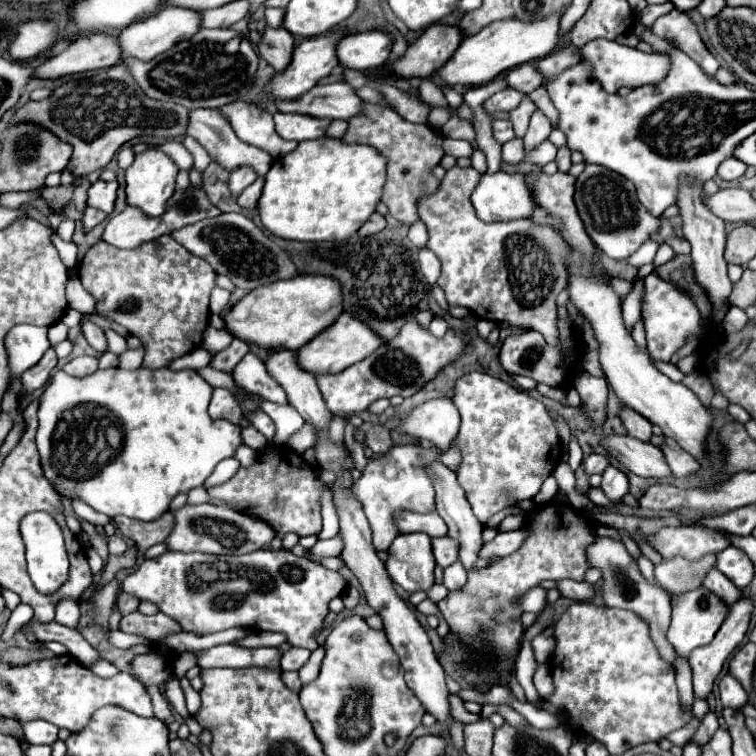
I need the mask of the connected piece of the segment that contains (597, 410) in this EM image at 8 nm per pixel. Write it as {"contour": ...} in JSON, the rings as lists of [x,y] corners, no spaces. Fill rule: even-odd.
{"contour":[[[587,371],[579,373],[573,381],[573,387],[579,391],[583,407],[587,415],[595,421],[601,423],[605,419],[605,403],[607,403],[607,381],[589,375]]]}

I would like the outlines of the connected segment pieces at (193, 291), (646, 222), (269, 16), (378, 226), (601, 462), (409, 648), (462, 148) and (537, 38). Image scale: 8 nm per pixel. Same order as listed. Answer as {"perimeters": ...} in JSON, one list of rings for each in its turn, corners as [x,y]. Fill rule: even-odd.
{"perimeters":[[[[171,235],[143,243],[135,251],[119,251],[99,241],[79,261],[77,275],[93,295],[95,311],[141,339],[145,347],[141,367],[169,367],[173,359],[201,347],[203,331],[209,325],[209,295],[217,273],[207,261],[197,259],[175,243]]],[[[587,165],[585,171],[577,177],[575,205],[595,247],[611,259],[621,261],[631,257],[647,239],[651,239],[661,229],[661,219],[649,215],[649,211],[639,203],[635,185],[623,175],[613,173],[601,165]]],[[[265,9],[265,19],[267,19],[267,25],[269,27],[273,27],[273,29],[277,29],[277,27],[281,27],[281,19],[283,19],[283,9]]],[[[373,213],[373,215],[363,223],[363,227],[359,229],[359,235],[361,235],[361,237],[369,237],[369,235],[379,233],[381,229],[385,229],[385,219],[383,219],[383,215]]],[[[589,455],[587,459],[585,459],[585,463],[583,463],[583,469],[585,469],[585,473],[601,473],[601,471],[605,471],[609,467],[609,461],[607,461],[607,457],[605,455]]],[[[331,485],[331,489],[333,489],[333,503],[335,503],[337,515],[339,515],[339,531],[341,531],[343,541],[345,541],[345,549],[343,549],[341,559],[351,569],[351,573],[359,579],[359,583],[365,591],[367,603],[373,607],[373,611],[377,615],[381,615],[387,639],[393,645],[393,649],[399,655],[401,665],[405,669],[407,685],[415,691],[415,695],[421,699],[425,709],[437,717],[437,723],[441,725],[443,733],[447,733],[449,731],[447,719],[451,717],[449,715],[449,705],[447,705],[447,695],[449,693],[447,693],[447,685],[445,685],[445,671],[437,661],[433,645],[431,645],[425,629],[417,621],[415,613],[411,611],[411,607],[393,589],[393,581],[387,575],[385,563],[377,557],[377,551],[371,543],[371,529],[369,529],[369,523],[367,523],[363,511],[361,511],[361,505],[351,497],[351,491],[339,493],[339,491],[335,491],[335,485]]],[[[443,137],[443,149],[447,155],[453,155],[453,157],[471,157],[473,153],[473,147],[469,141],[457,141],[449,137]]],[[[555,11],[539,21],[521,21],[517,17],[501,19],[485,29],[481,29],[477,35],[467,37],[455,55],[437,71],[437,75],[447,85],[483,85],[499,77],[501,73],[509,71],[511,67],[523,65],[533,59],[543,59],[555,51],[559,45],[559,21],[563,17],[563,11]]]]}

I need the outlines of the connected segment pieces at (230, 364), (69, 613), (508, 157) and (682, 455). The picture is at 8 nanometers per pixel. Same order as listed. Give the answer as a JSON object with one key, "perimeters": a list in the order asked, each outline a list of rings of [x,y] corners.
{"perimeters":[[[[235,337],[233,343],[231,343],[227,349],[223,349],[223,351],[219,351],[219,353],[215,355],[211,367],[229,373],[229,371],[233,371],[235,365],[245,357],[247,351],[249,351],[249,345],[247,345],[245,341],[241,341],[241,339]]],[[[63,599],[59,605],[57,605],[57,615],[55,615],[55,621],[65,625],[65,627],[79,627],[79,603],[75,603],[73,599]]],[[[513,137],[511,141],[507,141],[503,145],[503,161],[507,161],[507,163],[519,163],[519,161],[523,161],[523,157],[525,157],[525,149],[523,149],[521,139]]],[[[665,437],[663,445],[661,445],[661,451],[663,451],[665,461],[667,461],[667,465],[669,465],[669,469],[675,477],[685,477],[689,473],[699,471],[699,463],[687,451],[683,451],[673,439]]]]}

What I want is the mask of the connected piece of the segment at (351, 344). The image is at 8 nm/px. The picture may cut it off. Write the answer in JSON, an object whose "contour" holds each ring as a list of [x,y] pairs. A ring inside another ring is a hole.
{"contour":[[[343,313],[329,329],[325,329],[315,339],[311,339],[307,345],[303,345],[297,351],[297,355],[299,355],[301,367],[311,371],[313,375],[339,373],[339,371],[347,369],[349,365],[363,361],[367,355],[371,355],[383,343],[385,343],[385,339],[379,339],[379,335],[375,335],[375,331],[371,331],[371,327],[367,327],[367,323],[363,323],[361,319],[357,319],[351,313]]]}

